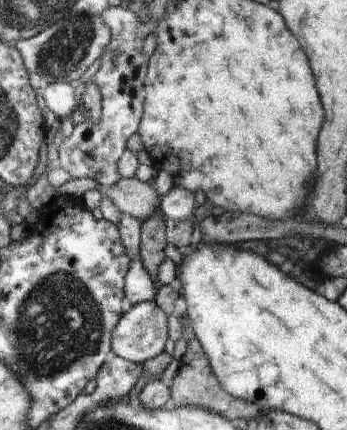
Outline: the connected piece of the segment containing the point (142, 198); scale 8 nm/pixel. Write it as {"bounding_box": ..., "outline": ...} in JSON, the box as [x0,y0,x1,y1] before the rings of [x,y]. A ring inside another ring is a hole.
{"bounding_box":[101,176,162,219],"outline":[[[136,176],[122,178],[116,186],[101,191],[102,197],[108,196],[121,213],[130,214],[136,219],[146,219],[160,214],[162,197],[150,182],[142,182]]]}

